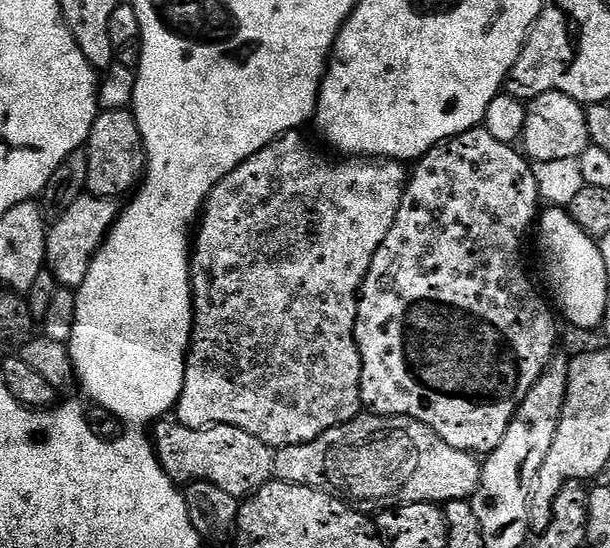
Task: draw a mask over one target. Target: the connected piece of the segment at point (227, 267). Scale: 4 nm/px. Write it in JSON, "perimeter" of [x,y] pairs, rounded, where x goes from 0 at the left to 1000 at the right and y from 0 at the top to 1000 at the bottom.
{"perimeter":[[[470,243],[449,261],[443,261],[433,272],[426,272],[426,279],[420,279],[411,290],[397,297],[374,323],[367,325],[351,341],[351,350],[344,354],[338,367],[338,376],[328,394],[328,405],[323,409],[325,443],[315,451],[315,529],[318,535],[318,608],[313,620],[311,644],[307,650],[303,703],[298,712],[298,723],[292,728],[289,745],[290,770],[302,774],[303,779],[315,783],[336,783],[341,779],[354,779],[357,776],[380,776],[400,783],[400,790],[413,790],[413,797],[420,797],[426,805],[433,805],[433,812],[439,812],[446,819],[457,816],[470,816],[472,812],[492,812],[511,805],[518,797],[525,797],[538,783],[544,783],[559,772],[569,772],[579,765],[585,765],[595,748],[593,732],[593,646],[587,635],[587,624],[580,613],[580,602],[589,589],[587,580],[587,547],[593,527],[593,515],[600,509],[600,500],[607,495],[610,476],[616,469],[616,462],[623,454],[623,447],[636,432],[636,425],[643,418],[643,411],[649,403],[649,396],[659,380],[659,363],[666,356],[666,338],[669,332],[669,312],[666,312],[657,296],[644,290],[630,290],[625,294],[561,294],[567,297],[552,297],[548,290],[539,290],[534,283],[526,283],[505,255],[495,248],[495,243]]]}

